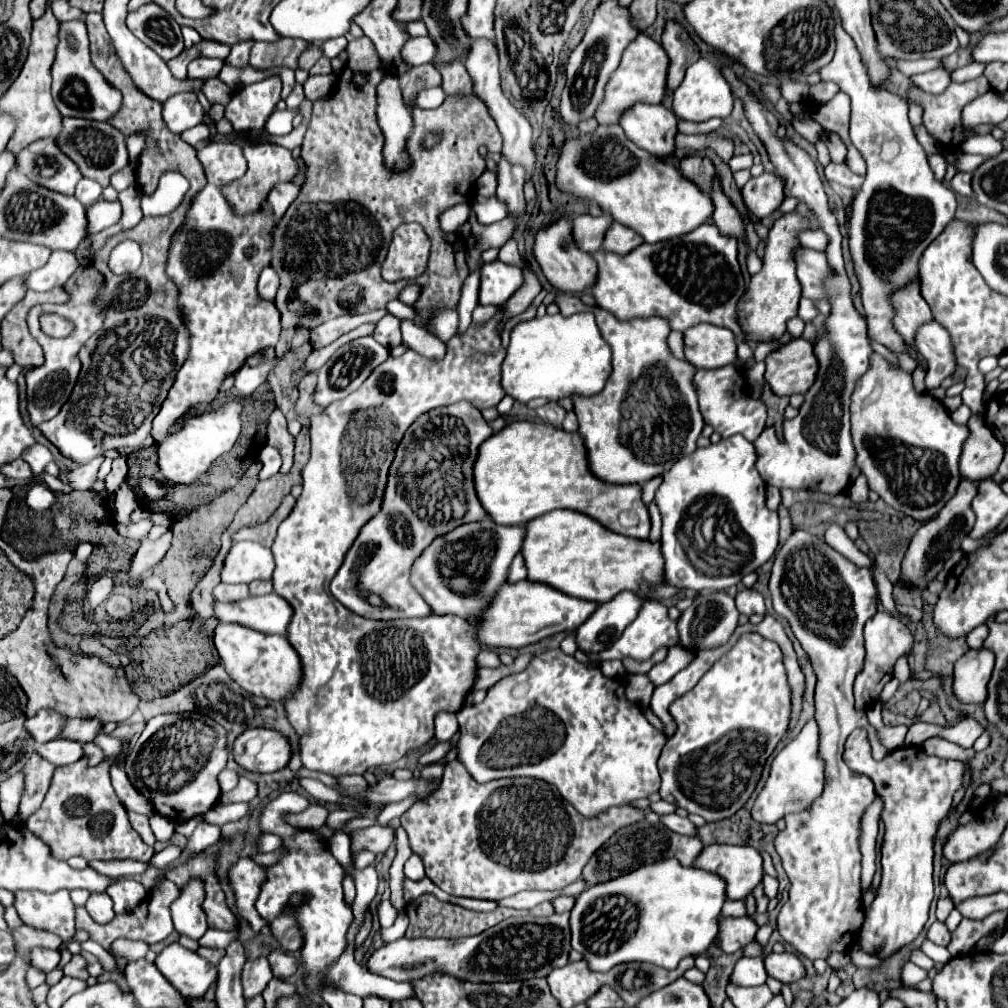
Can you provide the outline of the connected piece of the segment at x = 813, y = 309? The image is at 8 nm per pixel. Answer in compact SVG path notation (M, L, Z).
M801 298L801 302L799 302L799 316L801 316L805 322L809 322L809 320L813 320L817 314L819 314L819 310L817 310L817 306L813 304L813 300Z

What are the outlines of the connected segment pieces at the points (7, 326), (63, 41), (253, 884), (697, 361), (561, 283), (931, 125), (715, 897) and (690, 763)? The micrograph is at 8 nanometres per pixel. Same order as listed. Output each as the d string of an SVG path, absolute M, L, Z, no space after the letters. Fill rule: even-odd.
M53 288L49 292L33 292L29 290L25 298L13 306L13 310L1 320L3 328L3 348L13 350L15 362L24 368L39 367L44 363L44 353L33 336L27 330L25 316L31 306L43 302L65 302L67 294L63 288Z
M81 20L61 22L57 56L51 68L51 76L53 76L51 94L61 116L81 116L81 118L105 122L121 108L121 92L111 88L107 80L101 76L101 72L91 64L87 28Z
M245 856L231 868L229 880L237 896L239 914L249 923L252 930L257 932L268 926L255 908L257 894L261 892L261 884L265 882L265 866L257 864L251 856Z
M697 324L685 330L685 358L695 368L721 368L737 360L737 344L733 332L713 326Z
M559 218L557 222L541 228L535 234L535 242L533 242L533 256L537 260L537 264L541 266L545 278L559 290L559 292L569 292L569 294L577 294L577 292L585 292L595 284L597 278L597 264L593 262L593 258L585 252L581 252L581 248L577 248L577 244L573 244L573 228L571 228L571 218Z
M979 76L963 84L951 82L943 94L927 94L921 88L913 88L907 100L923 106L923 124L935 136L935 124L961 126L961 108L985 92L989 92L989 82L985 76Z
M663 860L643 864L637 870L609 880L605 884L591 886L577 896L575 908L571 910L571 946L583 954L589 962L589 968L597 972L607 972L615 964L621 962L651 962L663 966L667 970L677 968L679 960L685 956L699 956L703 954L715 940L719 932L719 916L725 904L725 878L699 870L695 866L681 866L679 860Z
M743 634L737 644L713 664L713 672L707 672L689 694L683 694L669 706L669 712L677 722L677 732L667 740L659 758L661 798L685 808L689 814L703 816L707 822L719 822L733 816L753 794L767 758L785 736L789 708L789 684L779 646L759 634ZM723 736L727 736L725 748L707 748Z

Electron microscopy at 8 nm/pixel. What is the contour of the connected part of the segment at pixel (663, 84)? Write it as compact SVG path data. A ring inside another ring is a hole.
M641 32L641 36L637 36L637 40L633 40L625 48L621 64L613 72L613 76L607 84L605 102L599 106L595 120L599 124L615 124L619 120L621 112L627 110L635 102L649 102L649 104L661 102L667 92L667 74L669 74L667 70L669 70L669 56L663 50L663 46L659 42L655 42L651 36L647 36L645 32Z

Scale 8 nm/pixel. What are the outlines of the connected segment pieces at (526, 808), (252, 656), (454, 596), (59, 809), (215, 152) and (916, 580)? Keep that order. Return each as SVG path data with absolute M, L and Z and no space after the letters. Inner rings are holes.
M459 760L445 766L439 792L427 800L415 802L403 816L401 824L407 830L409 846L425 864L425 874L441 890L453 896L501 900L521 890L559 890L581 876L585 862L593 852L609 840L619 828L643 820L643 812L633 806L607 808L599 816L581 816L553 784L537 778L501 778L493 782L475 782Z
M219 624L213 642L227 674L251 694L283 702L301 686L301 658L289 644L287 636L267 636L241 624Z
M491 518L463 524L445 536L439 536L413 564L411 584L425 598L435 614L455 614L465 620L479 620L495 592L507 582L509 564L519 554L525 530L495 524Z
M81 758L73 764L55 768L51 788L41 804L41 808L25 820L25 826L39 836L57 860L69 860L71 856L83 856L85 860L113 860L113 858L131 858L131 860L149 860L151 846L147 846L141 836L131 828L125 806L117 800L117 794L109 780L109 764L87 766L87 760Z
M209 142L209 144L205 144L203 148L199 148L197 150L197 158L201 160L201 164L203 164L203 168L205 168L205 174L207 174L207 186L193 198L193 204L191 204L191 208L189 208L189 212L187 212L187 220L185 220L185 226L175 234L172 238L171 246L169 249L169 256L167 261L167 274L171 276L171 279L176 284L179 290L178 304L179 308L181 308L181 312L183 312L183 320L185 320L185 326L189 332L191 332L191 350L189 350L189 358L187 358L187 362L181 366L181 370L177 372L177 378L175 378L175 384L173 384L173 388L169 390L169 396L167 396L167 400L163 402L163 406L161 406L161 412L155 416L155 420L153 420L153 430L151 430L151 436L155 438L155 442L159 444L161 440L163 440L163 436L165 436L165 432L185 414L185 412L189 412L195 404L199 404L199 402L213 402L215 398L217 398L217 394L219 394L219 388L221 388L221 384L225 382L225 378L229 376L229 374L219 374L219 370L233 370L233 372L237 372L243 364L245 364L245 360L251 356L251 354L255 354L259 348L263 348L263 346L269 346L269 344L277 344L277 340L279 340L279 334L281 334L281 316L279 311L277 310L274 300L264 301L260 298L257 298L257 281L259 278L259 272L261 272L264 268L270 265L270 261L272 258L272 237L271 232L273 232L273 228L275 228L277 222L272 218L269 218L267 214L265 214L265 210L259 210L257 214L247 214L247 216L235 216L235 214L231 214L231 208L229 208L229 204L227 204L227 200L221 196L221 186L223 184L227 184L227 182L231 182L231 180L235 180L235 178L241 178L243 174L245 174L245 170L247 170L247 162L245 162L245 158L243 158L243 152L241 152L241 148L237 146L237 144L215 144L215 142ZM209 232L222 232L231 240L231 244L203 244L203 236ZM253 232L261 232L260 238L257 240L253 240ZM193 244L203 244L203 252L193 252Z
M961 478L961 484L955 492L955 496L945 504L945 508L941 508L941 512L933 520L919 526L919 530L911 538L911 544L907 548L903 562L901 562L901 576L899 576L897 584L925 592L927 586L943 570L943 564L951 558L951 554L961 550L963 538L969 536L969 532L973 530L973 524L975 524L975 516L971 512L971 502L977 496L977 488L979 488L979 482L971 482L971 480Z

